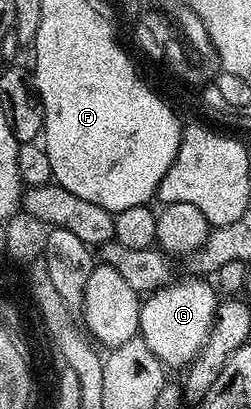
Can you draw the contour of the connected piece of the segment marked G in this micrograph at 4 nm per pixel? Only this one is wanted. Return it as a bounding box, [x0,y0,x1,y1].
[140,276,218,364]

